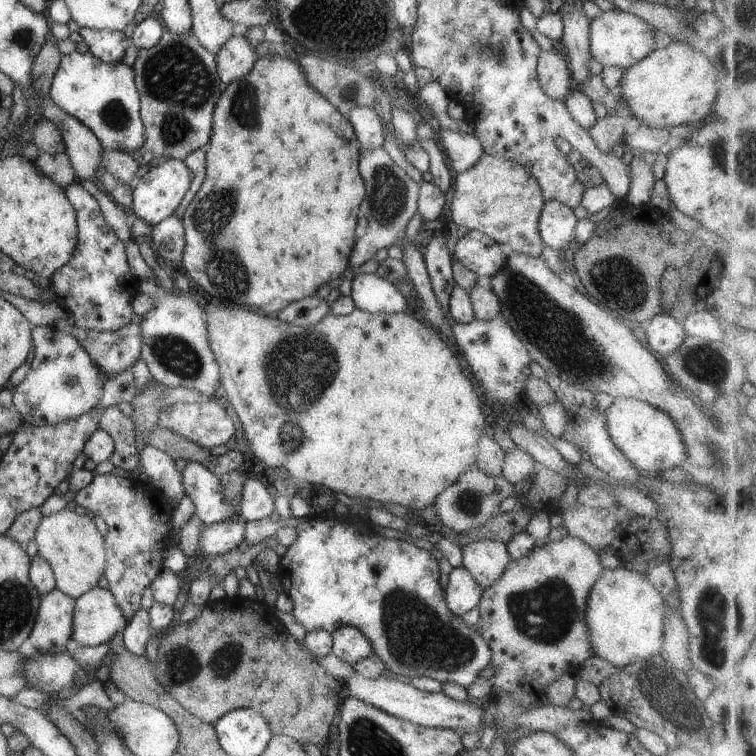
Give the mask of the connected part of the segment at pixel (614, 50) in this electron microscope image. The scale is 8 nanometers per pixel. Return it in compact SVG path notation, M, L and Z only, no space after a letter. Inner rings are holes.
M618 9L604 11L600 17L591 21L589 32L591 56L594 56L604 67L627 69L657 49L656 38L658 35L659 33L653 26L636 15Z

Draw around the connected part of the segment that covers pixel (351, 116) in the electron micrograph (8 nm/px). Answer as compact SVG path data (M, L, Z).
M354 107L348 114L346 120L351 122L356 138L362 149L373 149L382 147L384 144L384 120L380 119L372 107Z

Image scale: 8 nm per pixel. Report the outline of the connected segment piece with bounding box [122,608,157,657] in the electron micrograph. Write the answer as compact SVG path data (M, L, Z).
M143 608L127 622L122 634L124 647L139 657L146 656L147 641L157 636L150 626L148 611Z

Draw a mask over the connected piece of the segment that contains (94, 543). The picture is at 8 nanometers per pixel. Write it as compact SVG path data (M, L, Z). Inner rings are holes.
M63 509L51 516L42 517L34 539L38 554L48 561L55 576L55 588L77 599L92 590L104 574L107 566L105 540L100 535L94 520L78 515L75 511Z

